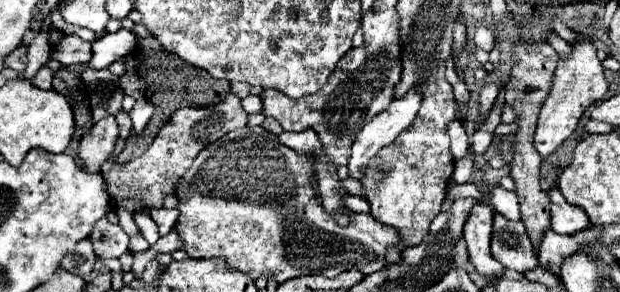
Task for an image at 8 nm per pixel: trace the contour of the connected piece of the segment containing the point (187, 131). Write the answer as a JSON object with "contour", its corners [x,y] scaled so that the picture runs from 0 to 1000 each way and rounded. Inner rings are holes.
{"contour":[[[368,322],[361,349],[335,370],[294,370],[284,377],[271,418],[261,432],[242,507],[219,548],[210,555],[187,555],[177,534],[165,562],[165,603],[174,630],[174,664],[184,712],[206,719],[206,726],[229,726],[245,712],[261,712],[265,678],[271,664],[284,664],[284,630],[297,603],[297,589],[310,568],[313,541],[335,500],[358,473],[365,452],[397,432],[400,390],[390,370],[390,336],[381,322]]]}

